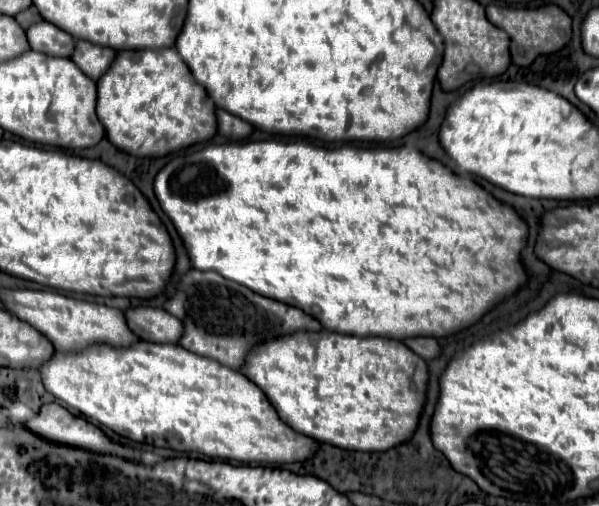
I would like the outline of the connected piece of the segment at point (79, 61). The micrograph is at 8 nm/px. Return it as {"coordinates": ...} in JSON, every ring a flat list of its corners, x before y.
{"coordinates":[[76,40,76,46,74,46,74,52,72,52,70,60,80,70,84,70,84,74,88,78,98,80,100,74,104,74,106,66,110,66,114,54,116,52,112,48,98,46,98,44,92,44,92,42,86,42,86,40]]}

